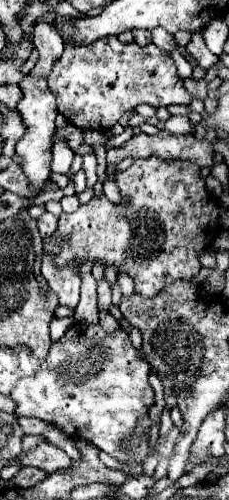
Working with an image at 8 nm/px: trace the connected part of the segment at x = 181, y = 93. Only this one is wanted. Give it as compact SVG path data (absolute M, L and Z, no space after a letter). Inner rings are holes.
M107 37L107 39L97 39L91 45L65 45L65 51L61 55L61 59L55 61L53 71L47 79L49 89L53 91L53 95L57 97L57 109L59 113L73 123L79 129L95 129L95 131L107 131L111 129L125 113L133 113L137 105L151 105L155 109L159 107L167 107L171 103L179 103L179 105L189 105L191 103L191 95L189 91L183 87L183 79L177 73L175 61L173 57L159 49L157 45L125 45L121 43L117 37Z

